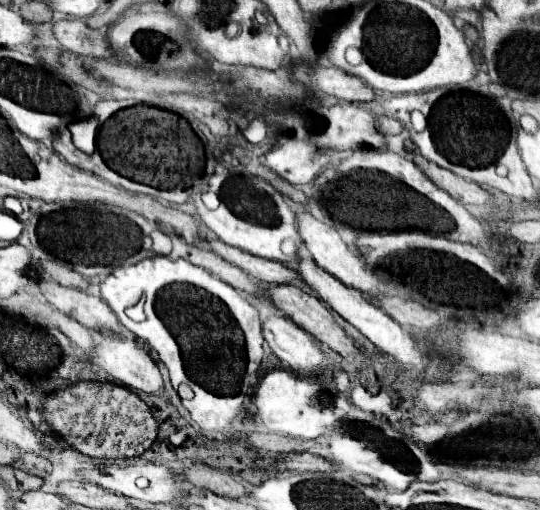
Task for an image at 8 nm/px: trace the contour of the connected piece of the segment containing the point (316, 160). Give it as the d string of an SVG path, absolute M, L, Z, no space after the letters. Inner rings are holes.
M285 141L283 147L277 145L271 151L267 151L265 165L275 171L285 181L297 185L307 183L315 179L315 173L319 173L327 165L327 155L315 151L315 147L309 141Z

